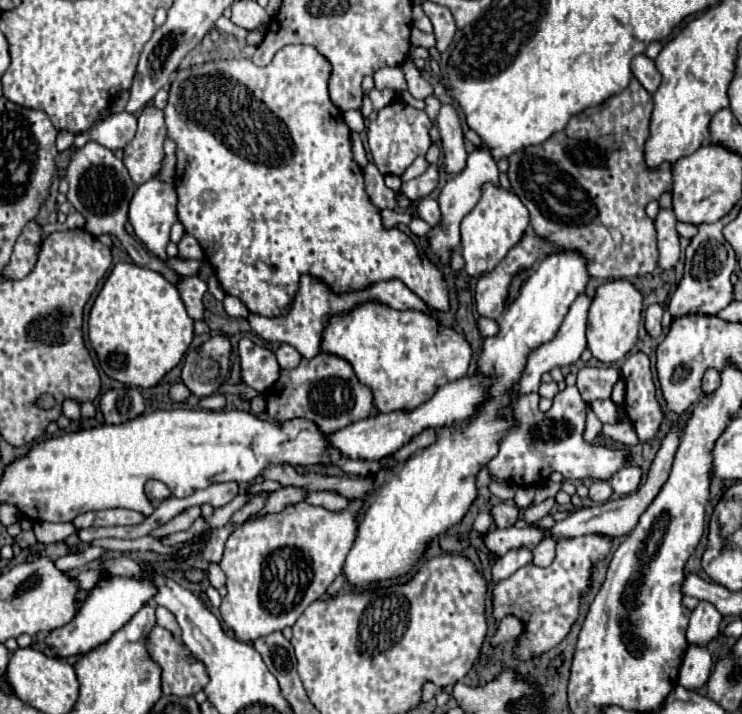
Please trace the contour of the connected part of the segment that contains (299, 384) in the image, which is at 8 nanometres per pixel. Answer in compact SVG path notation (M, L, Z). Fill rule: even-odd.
M318 353L312 359L302 359L296 369L282 371L280 379L270 389L264 391L264 397L268 403L268 407L266 407L268 415L274 417L278 423L284 423L294 417L306 417L306 419L314 421L324 433L334 433L350 423L366 419L372 411L372 391L358 381L352 365L346 359L342 359L338 355L330 355L330 353Z

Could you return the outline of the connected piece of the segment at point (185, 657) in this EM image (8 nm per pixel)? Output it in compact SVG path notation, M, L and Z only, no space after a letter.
M154 627L148 639L154 661L162 667L162 691L166 695L194 697L208 683L206 667L188 651L188 647L172 637L164 627Z

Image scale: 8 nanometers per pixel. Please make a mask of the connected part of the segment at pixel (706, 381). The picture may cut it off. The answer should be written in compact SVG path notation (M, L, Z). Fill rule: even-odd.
M706 369L704 377L702 377L702 391L712 393L712 391L716 391L718 383L720 383L720 373L716 369Z

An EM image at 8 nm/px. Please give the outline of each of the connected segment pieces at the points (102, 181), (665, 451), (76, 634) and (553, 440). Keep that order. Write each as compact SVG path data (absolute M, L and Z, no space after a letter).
M94 141L86 143L82 149L78 149L74 153L74 157L72 157L72 161L70 161L68 169L66 169L66 179L68 179L68 185L70 185L70 189L66 193L66 199L86 219L86 225L84 225L86 231L90 231L94 237L114 235L124 245L124 249L128 251L128 255L132 257L132 261L136 265L148 267L152 271L158 271L170 283L178 281L178 273L168 269L158 257L148 255L148 251L140 245L140 241L132 239L132 235L126 233L124 225L128 221L128 203L130 203L132 195L134 195L136 183L130 179L124 163L120 159L116 159L116 155L110 149L100 147Z
M684 413L684 415L674 423L674 427L670 429L670 433L662 439L660 449L658 449L658 453L656 453L656 457L654 457L654 461L652 461L652 465L650 465L648 477L646 477L646 481L638 487L638 491L634 491L632 495L620 497L620 499L610 499L610 501L606 501L606 503L600 503L600 505L592 505L592 507L574 511L574 513L570 513L564 521L558 521L558 523L556 523L552 529L548 529L546 533L552 535L552 537L556 537L556 539L560 539L560 537L580 537L580 535L590 535L590 533L612 535L612 537L628 535L628 533L636 527L640 515L648 509L648 505L654 501L654 497L660 493L662 485L666 483L666 479L668 479L668 475L670 475L672 461L674 461L674 453L676 453L676 449L678 449L678 445L680 445L680 431L682 431L682 427L688 423L688 419L690 419L690 413Z
M142 565L144 567L144 575L142 579L132 579L132 577L112 577L112 579L102 579L90 593L90 597L86 599L86 603L82 605L82 609L76 613L76 617L66 623L64 627L58 627L54 631L48 633L48 637L40 643L34 645L34 649L44 651L50 657L70 657L70 655L82 655L94 647L98 647L100 643L108 641L112 637L114 631L118 631L122 625L126 625L132 615L146 603L152 599L152 595L156 593L156 587L148 581L148 571L152 571L150 565Z
M566 385L564 391L558 391L552 399L552 407L546 413L540 413L538 409L538 393L528 393L528 395L520 395L516 399L512 399L510 403L510 411L512 411L512 419L514 419L514 427L510 431L506 431L500 447L498 447L498 455L494 455L494 459L490 459L490 463L486 465L492 479L496 481L506 481L510 485L538 485L538 475L540 481L546 481L554 471L562 473L562 477L566 481L576 481L576 479L610 479L618 469L622 469L624 465L628 465L632 461L632 455L628 449L612 449L606 445L594 445L584 441L584 423L586 423L586 403L580 397L580 391L576 385Z

